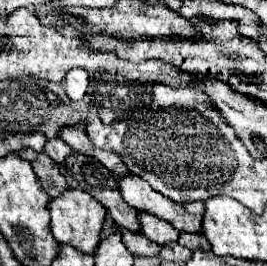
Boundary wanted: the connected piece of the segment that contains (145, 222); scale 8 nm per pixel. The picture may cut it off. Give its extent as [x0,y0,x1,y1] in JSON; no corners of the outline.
[139,213,179,245]

